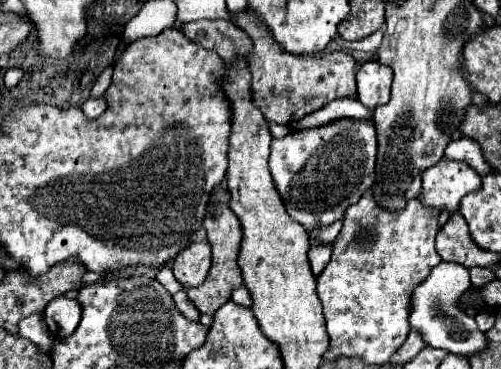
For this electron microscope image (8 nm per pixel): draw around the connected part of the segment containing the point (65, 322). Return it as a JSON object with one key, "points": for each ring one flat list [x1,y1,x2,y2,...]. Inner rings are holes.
{"points":[[57,296,51,304,47,304,43,318,55,338,71,336,81,320,81,304,67,296]]}

